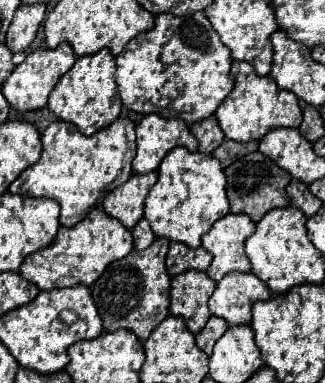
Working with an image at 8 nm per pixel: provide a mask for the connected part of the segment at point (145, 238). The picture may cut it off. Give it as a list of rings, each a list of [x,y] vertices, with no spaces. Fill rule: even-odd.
[[[141,218],[141,222],[131,232],[133,232],[133,238],[135,238],[135,250],[143,250],[155,240],[155,234],[153,234],[153,230],[151,230],[151,226],[145,218]]]

